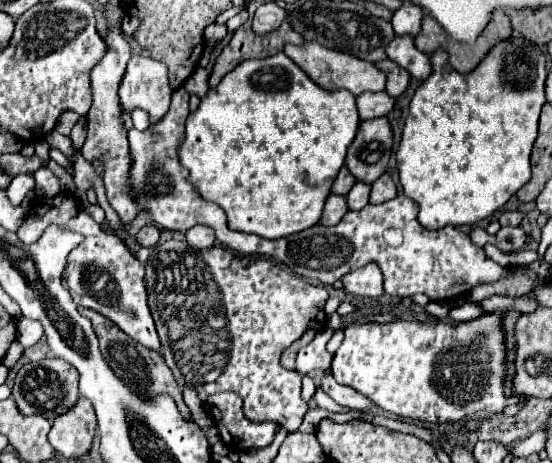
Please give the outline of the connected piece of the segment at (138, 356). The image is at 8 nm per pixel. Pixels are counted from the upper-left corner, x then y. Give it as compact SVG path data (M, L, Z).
M78 307L78 311L82 315L86 315L90 321L92 321L92 327L94 327L94 333L98 335L98 341L100 341L100 351L104 355L104 359L110 363L110 369L116 373L116 377L122 381L136 393L140 395L142 399L154 399L162 393L170 395L174 401L176 401L176 407L180 411L180 415L188 421L192 421L192 415L190 415L190 409L186 407L186 403L182 401L182 393L178 389L178 385L174 383L174 377L170 375L170 369L166 367L164 359L162 359L162 353L156 353L156 351L150 351L146 347L142 347L140 343L134 343L124 331L120 331L118 327L114 327L114 323L110 323L110 319L94 313L94 311L88 311L84 307Z

